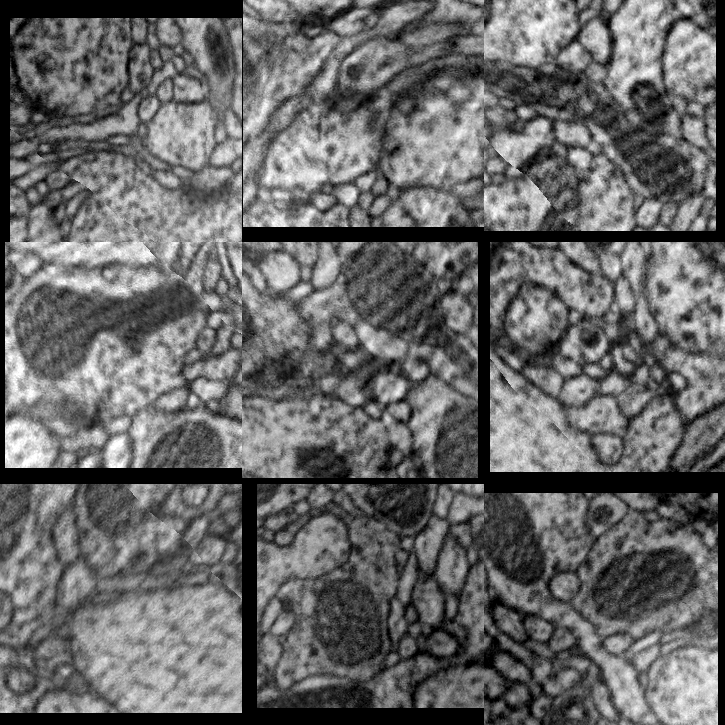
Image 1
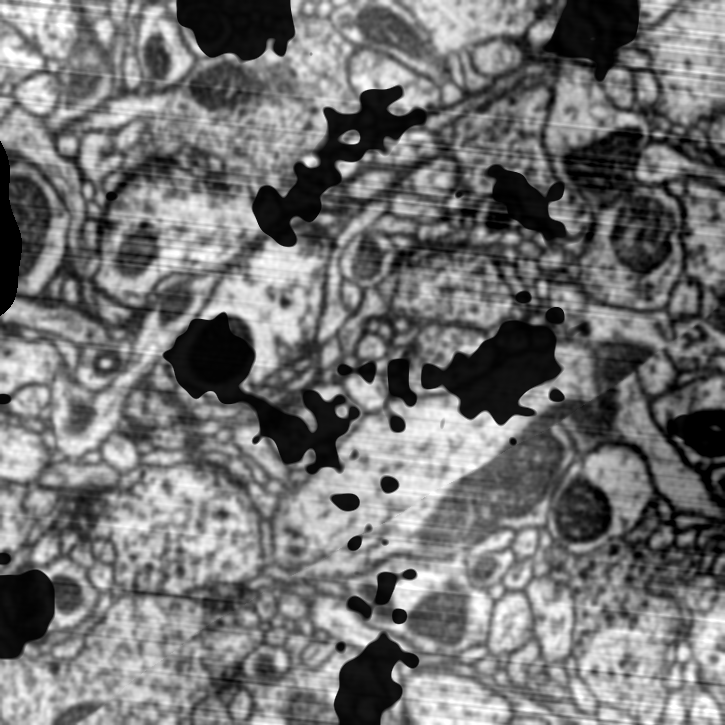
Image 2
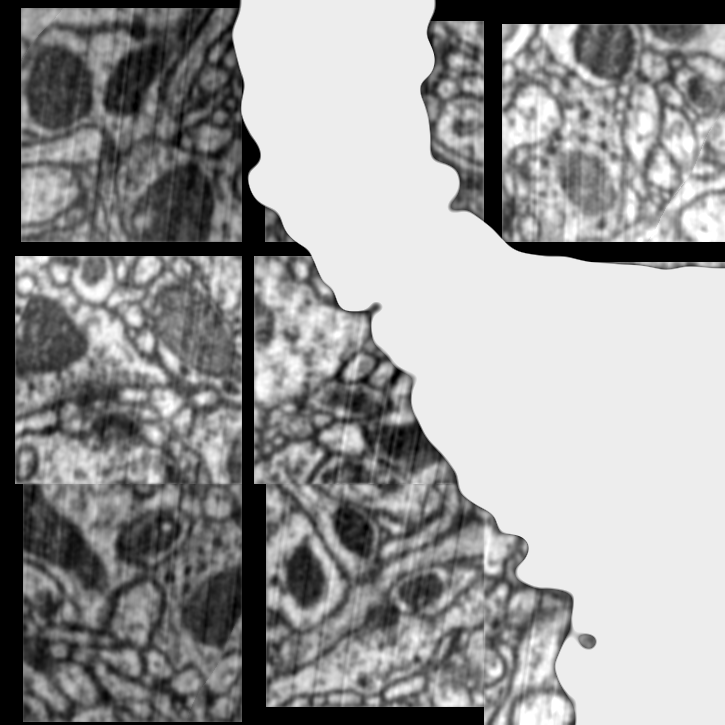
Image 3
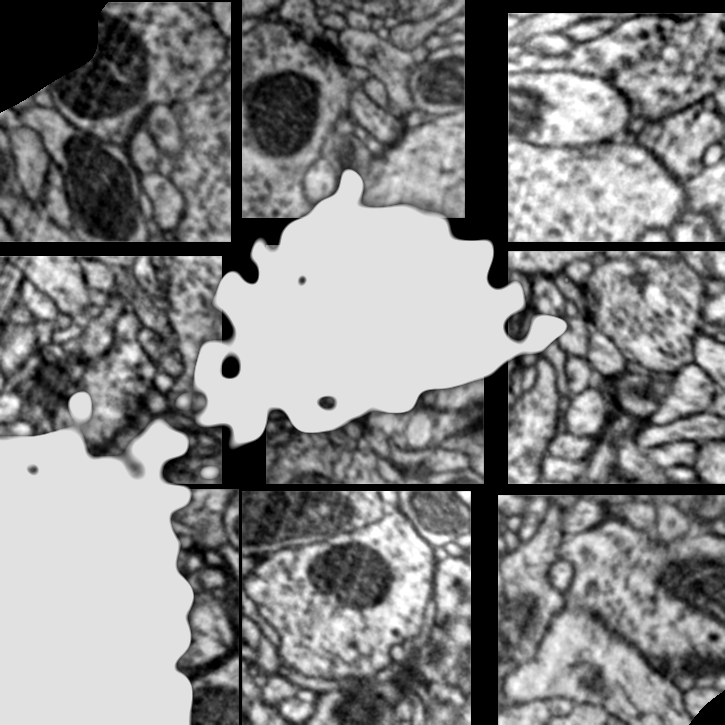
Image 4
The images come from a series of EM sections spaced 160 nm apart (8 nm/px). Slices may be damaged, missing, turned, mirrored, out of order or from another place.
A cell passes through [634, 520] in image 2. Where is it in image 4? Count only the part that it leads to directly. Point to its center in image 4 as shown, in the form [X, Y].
[555, 108]

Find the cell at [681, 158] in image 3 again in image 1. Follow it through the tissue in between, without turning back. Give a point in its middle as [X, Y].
[451, 567]

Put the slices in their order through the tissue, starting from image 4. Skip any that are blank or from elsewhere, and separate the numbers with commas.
4, 1, 3, 2

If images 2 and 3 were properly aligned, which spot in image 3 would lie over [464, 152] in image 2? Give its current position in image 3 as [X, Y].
[62, 672]

